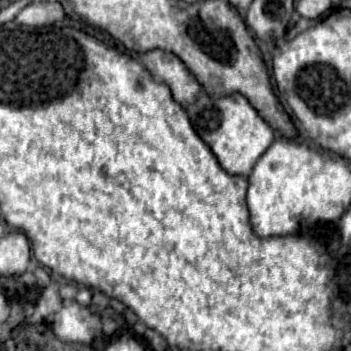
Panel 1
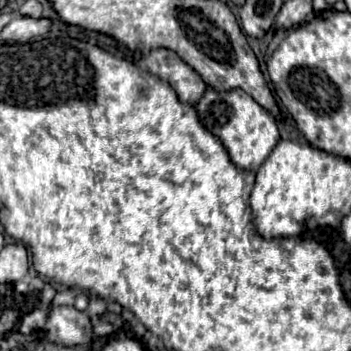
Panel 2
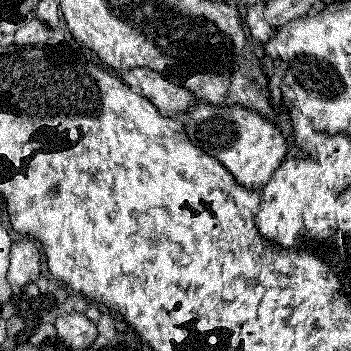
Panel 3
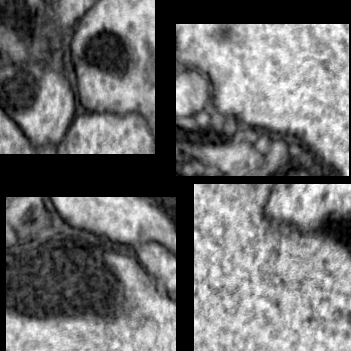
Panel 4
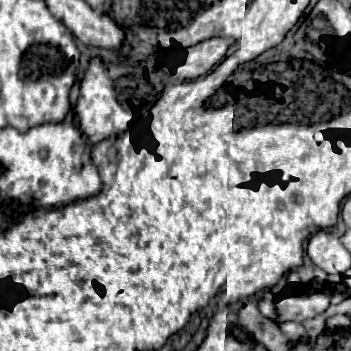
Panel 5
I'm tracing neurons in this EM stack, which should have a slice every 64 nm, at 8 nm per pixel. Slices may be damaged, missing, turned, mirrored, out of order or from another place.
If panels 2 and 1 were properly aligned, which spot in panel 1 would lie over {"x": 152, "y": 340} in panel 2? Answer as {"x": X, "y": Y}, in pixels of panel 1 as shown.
{"x": 156, "y": 340}

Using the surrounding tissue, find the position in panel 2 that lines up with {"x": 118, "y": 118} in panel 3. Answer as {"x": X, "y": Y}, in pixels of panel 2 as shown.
{"x": 129, "y": 119}

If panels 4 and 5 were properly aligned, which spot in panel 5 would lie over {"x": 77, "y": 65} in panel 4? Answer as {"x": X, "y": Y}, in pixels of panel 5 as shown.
{"x": 72, "y": 74}

